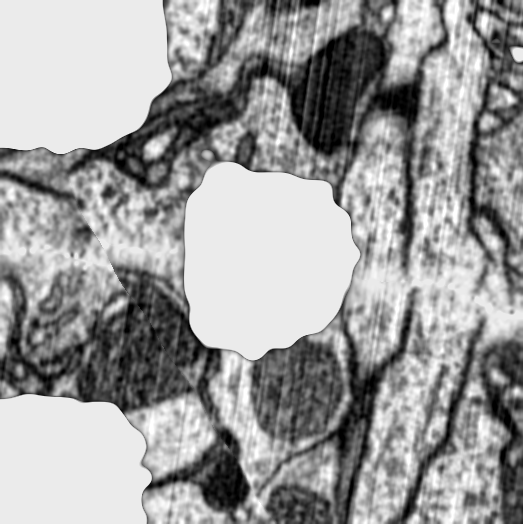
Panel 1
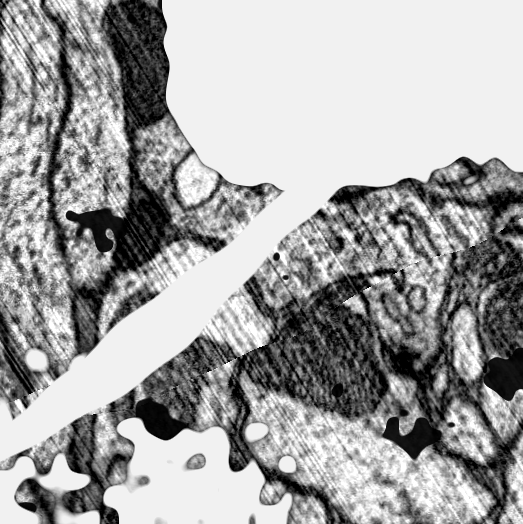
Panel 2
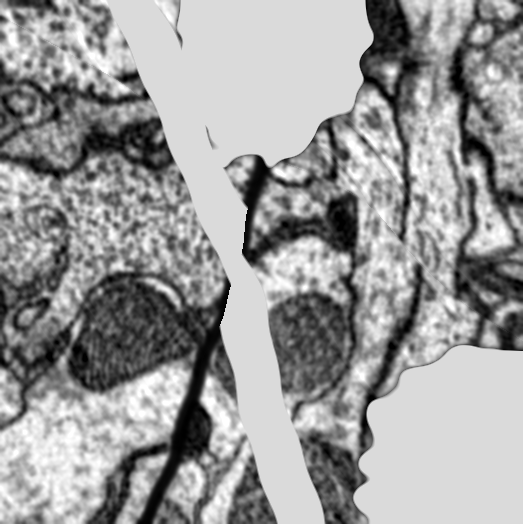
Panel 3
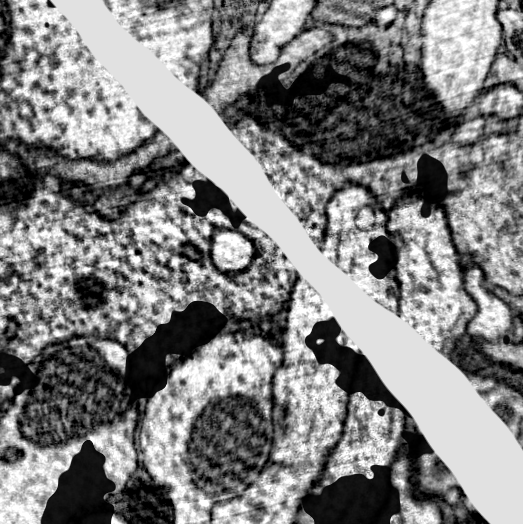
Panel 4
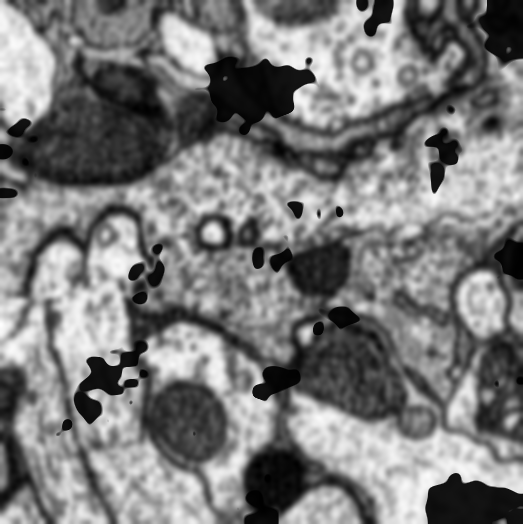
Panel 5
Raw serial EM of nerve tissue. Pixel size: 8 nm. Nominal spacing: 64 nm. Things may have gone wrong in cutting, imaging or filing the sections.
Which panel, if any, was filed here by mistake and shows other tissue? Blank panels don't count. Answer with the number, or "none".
none

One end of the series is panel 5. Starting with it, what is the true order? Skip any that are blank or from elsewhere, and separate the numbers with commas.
5, 4, 3, 1, 2

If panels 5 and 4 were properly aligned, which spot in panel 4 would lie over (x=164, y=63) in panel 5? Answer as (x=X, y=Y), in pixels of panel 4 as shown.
(x=295, y=52)

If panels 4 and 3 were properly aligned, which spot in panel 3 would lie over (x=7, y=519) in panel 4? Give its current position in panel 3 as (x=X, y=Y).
(x=56, y=464)

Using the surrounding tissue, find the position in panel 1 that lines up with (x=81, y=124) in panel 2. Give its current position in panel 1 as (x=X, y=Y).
(x=392, y=163)

